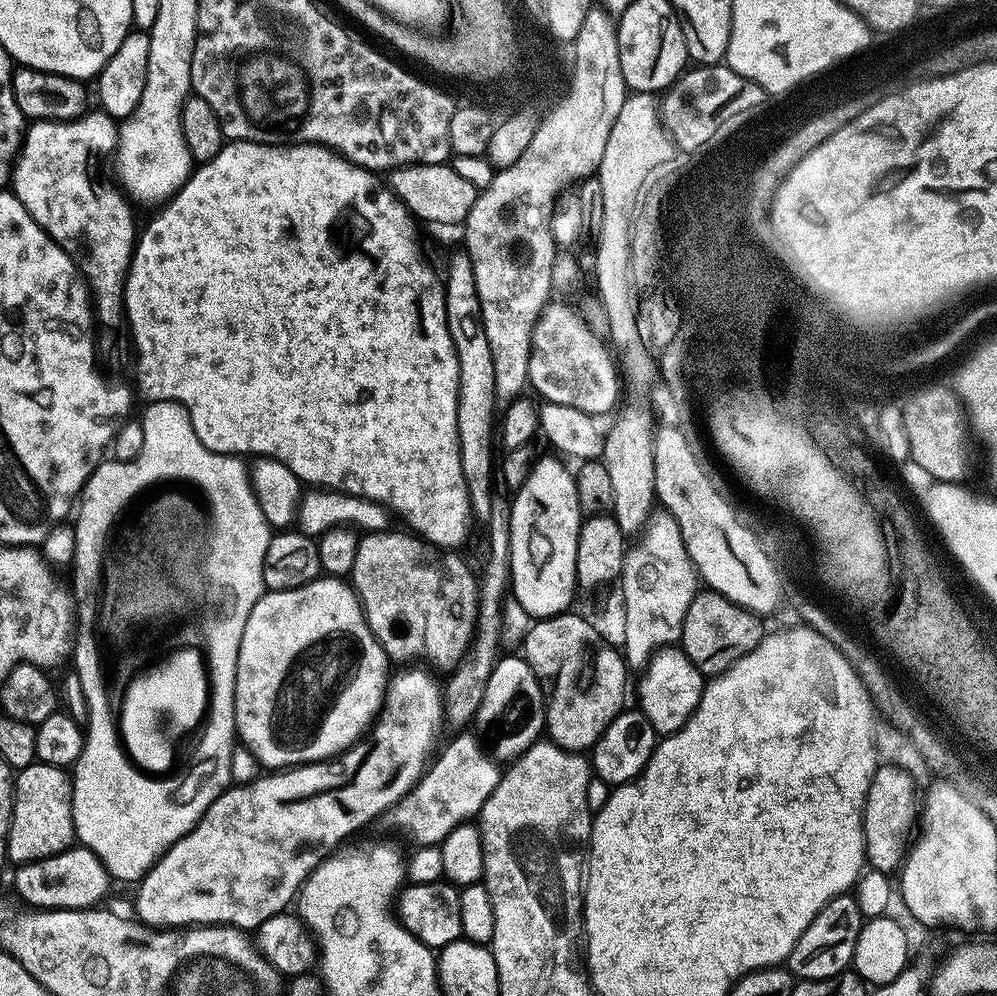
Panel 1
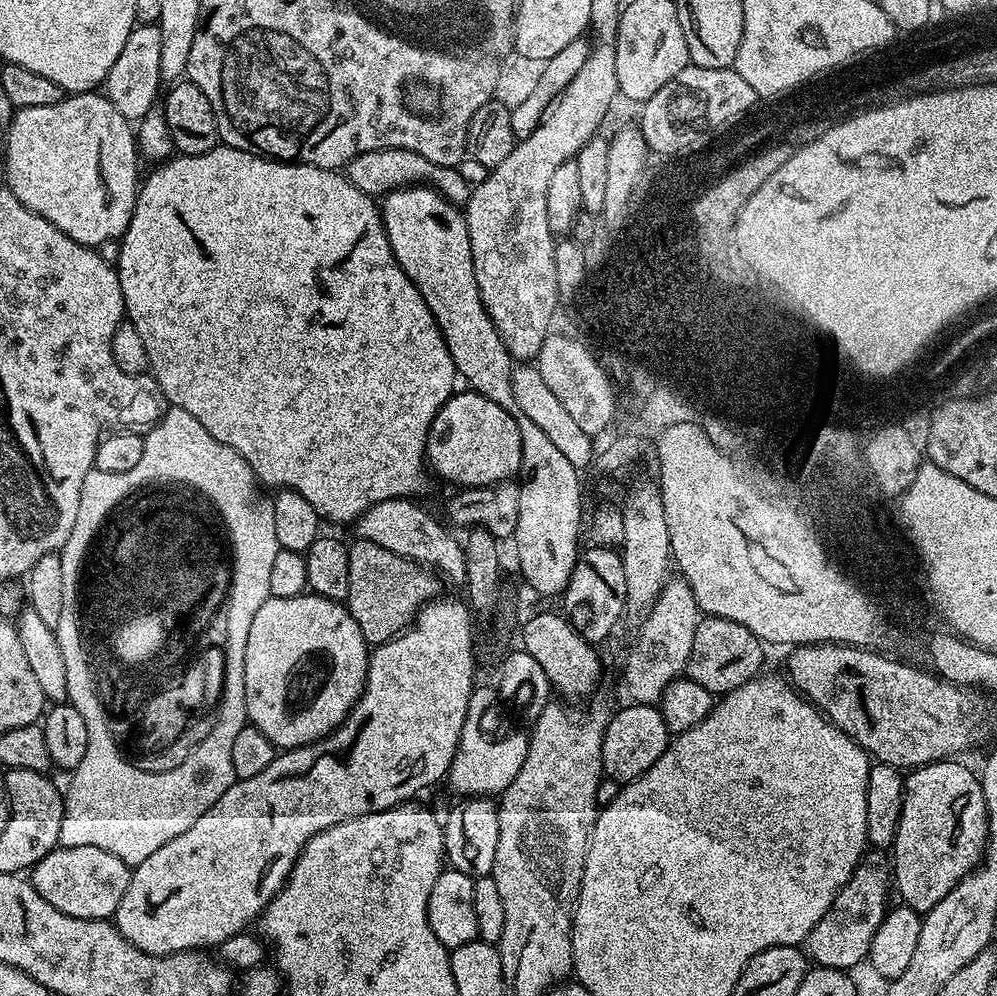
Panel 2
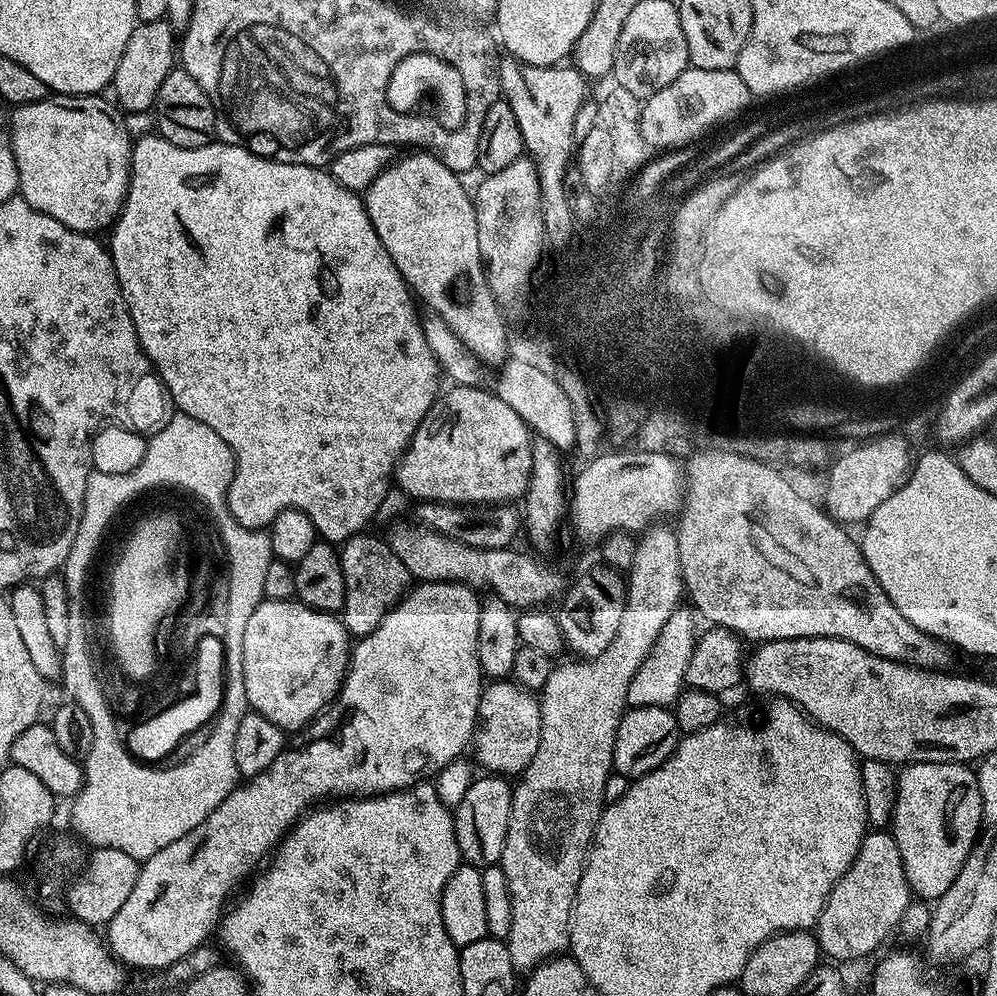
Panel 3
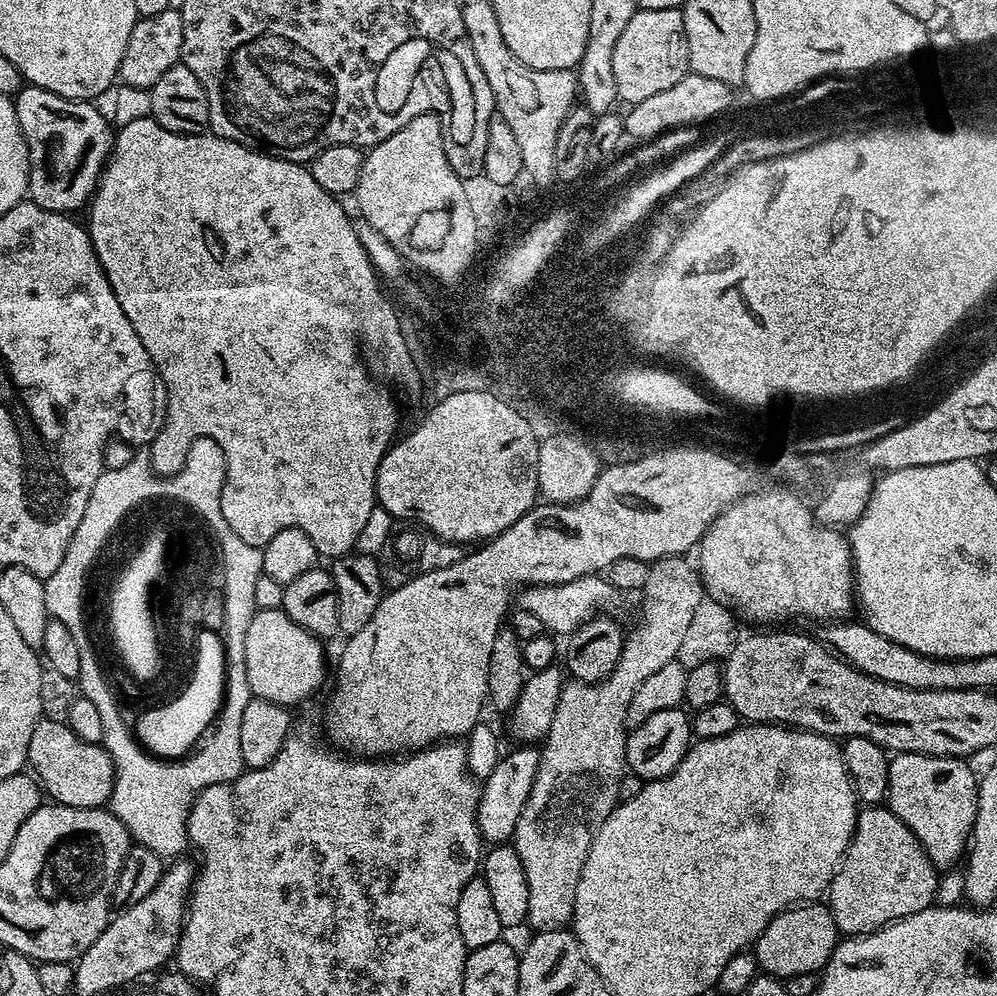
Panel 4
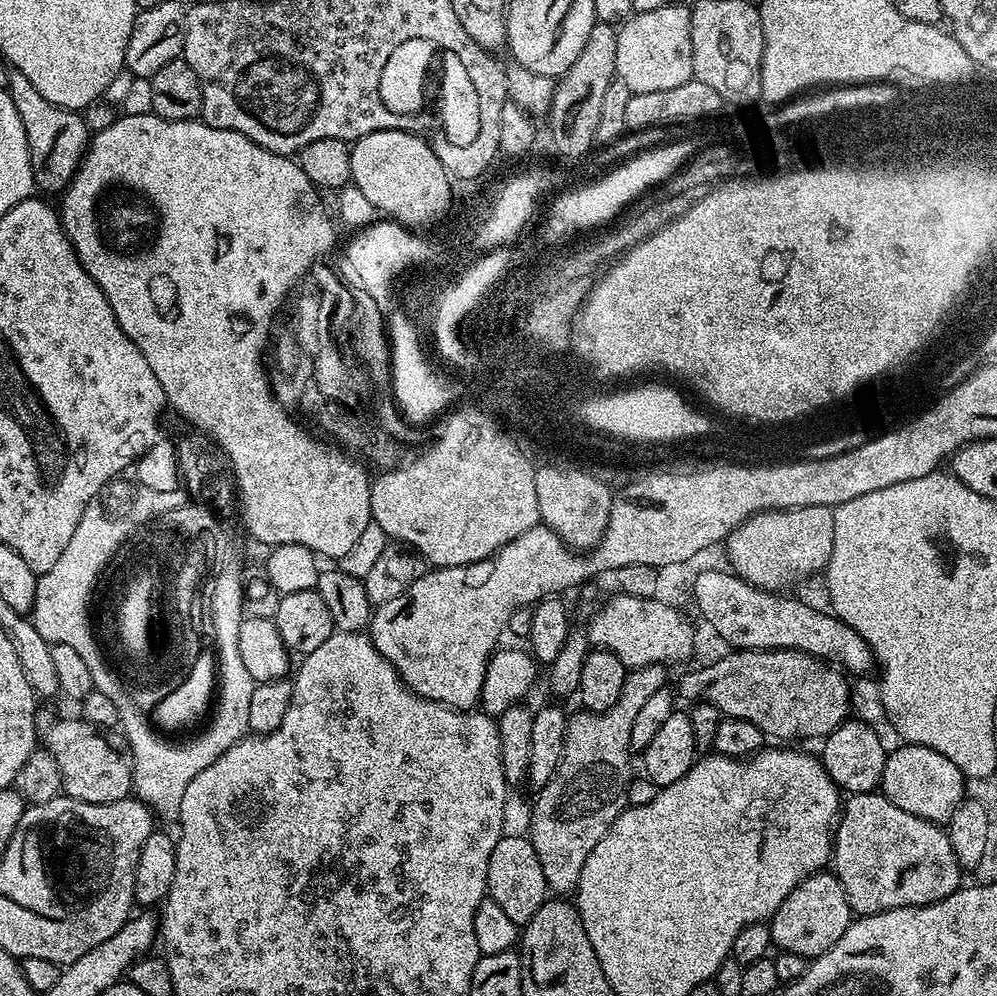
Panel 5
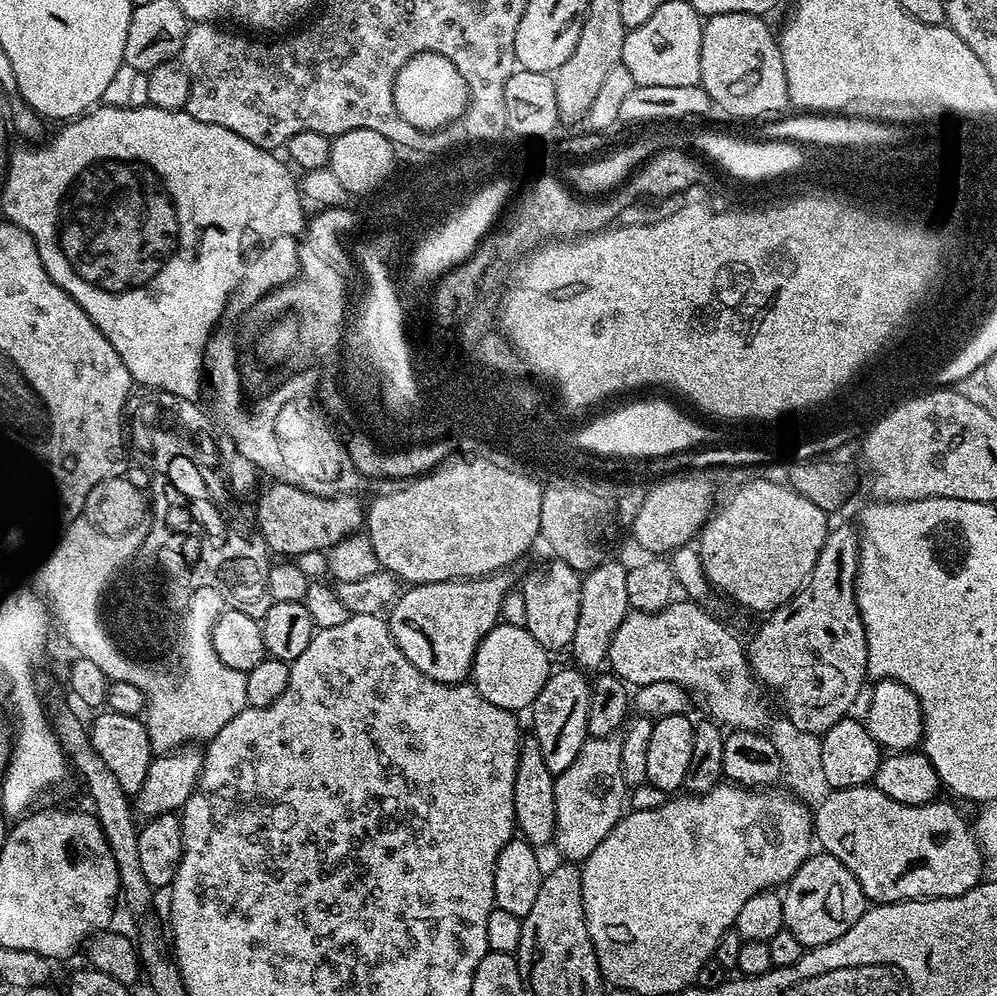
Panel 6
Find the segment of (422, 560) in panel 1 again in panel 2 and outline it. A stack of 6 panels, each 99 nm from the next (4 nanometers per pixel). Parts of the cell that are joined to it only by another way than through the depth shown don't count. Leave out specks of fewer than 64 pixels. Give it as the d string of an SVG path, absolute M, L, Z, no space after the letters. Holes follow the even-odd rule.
M361 539L355 543L348 550L350 590L346 607L369 645L385 644L405 631L425 604L441 595L442 580L433 569L407 560L402 554L394 554L394 550L386 550L386 546Z

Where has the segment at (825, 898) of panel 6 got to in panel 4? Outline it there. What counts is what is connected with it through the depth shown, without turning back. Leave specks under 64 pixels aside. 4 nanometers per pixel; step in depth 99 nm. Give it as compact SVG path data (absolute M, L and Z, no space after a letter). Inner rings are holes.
M804 902L785 908L768 923L756 939L754 955L761 973L777 978L819 974L828 965L838 943L832 911L824 902Z

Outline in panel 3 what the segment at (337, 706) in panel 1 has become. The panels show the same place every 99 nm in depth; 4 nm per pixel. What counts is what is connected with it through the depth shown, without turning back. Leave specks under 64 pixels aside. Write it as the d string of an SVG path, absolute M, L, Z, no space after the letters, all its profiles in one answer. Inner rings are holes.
M295 598L263 599L254 614L250 614L246 622L246 634L242 634L242 674L248 707L283 728L285 733L299 733L335 700L336 693L344 685L349 659L350 637L344 628L343 619L330 612L316 612Z

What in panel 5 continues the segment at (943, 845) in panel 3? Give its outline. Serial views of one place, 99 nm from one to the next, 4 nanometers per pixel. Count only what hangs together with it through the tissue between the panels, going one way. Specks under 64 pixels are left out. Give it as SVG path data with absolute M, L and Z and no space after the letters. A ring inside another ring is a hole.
M901 743L900 748L892 748L886 758L886 766L882 770L879 791L894 806L914 814L918 818L926 818L941 826L947 825L960 803L965 800L966 778L946 754L938 754L938 750Z

